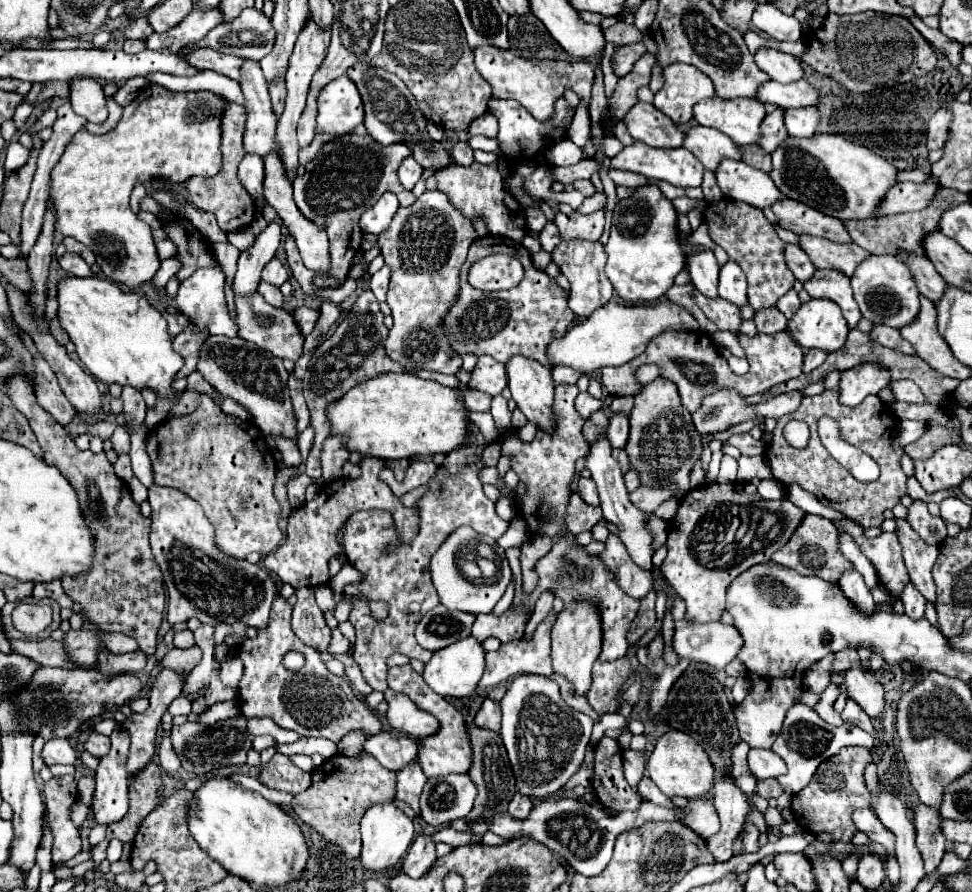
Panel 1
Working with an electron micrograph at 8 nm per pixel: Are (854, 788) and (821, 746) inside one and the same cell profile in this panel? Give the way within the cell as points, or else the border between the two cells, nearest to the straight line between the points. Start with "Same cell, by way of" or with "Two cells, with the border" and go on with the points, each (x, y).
Two cells, with the border (793, 796), (810, 783), (820, 763), (826, 762), (830, 757), (837, 755), (844, 747), (862, 746), (873, 751)

